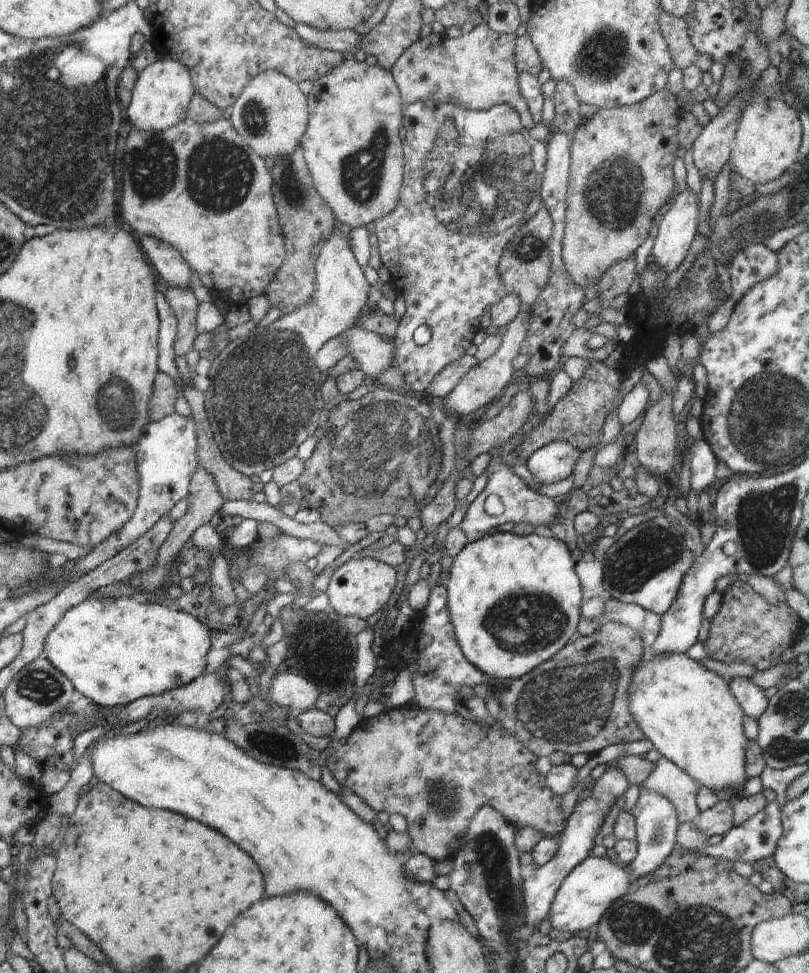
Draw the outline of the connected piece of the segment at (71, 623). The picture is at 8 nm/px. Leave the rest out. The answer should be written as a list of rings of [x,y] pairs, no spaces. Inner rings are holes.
[[[90,596],[85,600],[82,600],[77,606],[72,606],[64,612],[64,616],[58,620],[58,624],[50,630],[50,634],[46,636],[44,640],[44,646],[42,646],[43,657],[48,660],[56,670],[62,672],[67,679],[73,684],[76,690],[77,696],[84,695],[91,701],[94,701],[97,705],[102,707],[112,706],[124,706],[138,700],[142,697],[161,695],[166,690],[177,689],[178,687],[186,686],[193,680],[196,680],[205,669],[206,665],[206,653],[211,649],[211,634],[209,629],[202,625],[196,617],[178,609],[177,607],[162,606],[161,602],[150,602],[140,600],[136,597],[118,596],[117,598],[95,598]]]

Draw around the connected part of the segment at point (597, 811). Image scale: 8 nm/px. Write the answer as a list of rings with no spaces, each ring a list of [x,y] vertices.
[[[610,766],[595,782],[596,785],[591,789],[592,794],[575,805],[570,818],[567,820],[565,830],[558,841],[558,849],[554,858],[548,860],[544,866],[539,867],[533,876],[523,880],[525,925],[531,929],[538,927],[540,922],[548,917],[552,900],[554,900],[562,880],[580,862],[584,862],[592,854],[593,847],[595,846],[594,840],[596,840],[596,836],[600,832],[600,826],[604,824],[604,820],[606,820],[606,816],[610,812],[610,806],[621,803],[625,792],[630,786],[626,776],[624,776],[624,772],[620,768],[616,768],[616,766]]]

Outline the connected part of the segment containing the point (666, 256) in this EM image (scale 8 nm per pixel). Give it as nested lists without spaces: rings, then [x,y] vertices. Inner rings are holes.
[[[688,186],[682,191],[676,191],[676,198],[671,200],[667,207],[661,212],[662,220],[658,226],[658,233],[654,238],[654,248],[650,255],[653,266],[664,268],[666,275],[674,272],[681,265],[694,240],[698,227],[698,216],[700,198],[698,194],[691,191]]]

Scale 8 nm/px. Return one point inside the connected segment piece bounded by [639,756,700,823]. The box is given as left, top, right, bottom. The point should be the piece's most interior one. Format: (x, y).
(666, 780)

